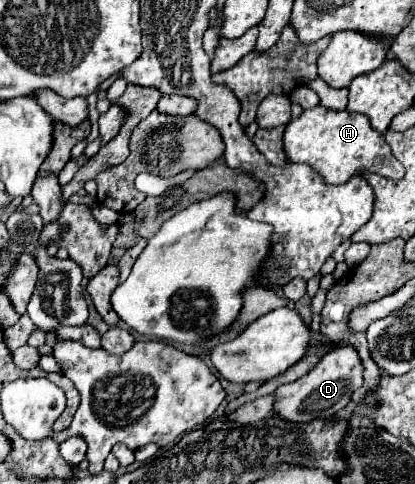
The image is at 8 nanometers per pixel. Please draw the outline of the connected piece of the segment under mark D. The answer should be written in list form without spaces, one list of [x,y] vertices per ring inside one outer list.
[[[337,347],[331,349],[321,357],[321,361],[303,377],[299,377],[293,383],[281,385],[275,391],[275,409],[277,413],[287,421],[307,423],[313,419],[329,419],[335,413],[339,413],[349,401],[353,391],[357,391],[363,385],[363,363],[357,351],[353,347]]]

